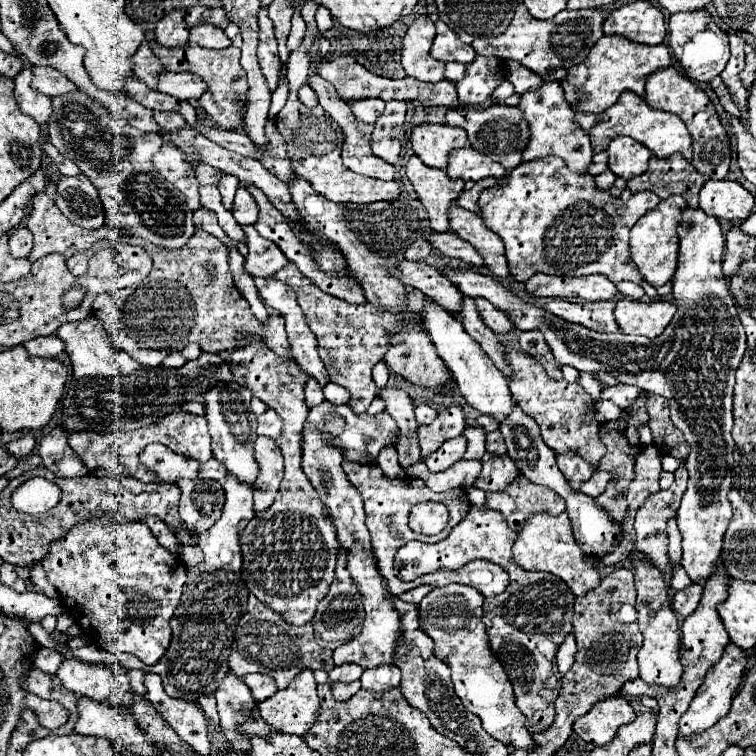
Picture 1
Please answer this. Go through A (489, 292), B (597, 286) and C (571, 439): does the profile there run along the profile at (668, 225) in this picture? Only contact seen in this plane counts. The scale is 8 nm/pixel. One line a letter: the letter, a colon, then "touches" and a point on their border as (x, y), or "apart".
A: touches (678, 243)
B: apart
C: apart

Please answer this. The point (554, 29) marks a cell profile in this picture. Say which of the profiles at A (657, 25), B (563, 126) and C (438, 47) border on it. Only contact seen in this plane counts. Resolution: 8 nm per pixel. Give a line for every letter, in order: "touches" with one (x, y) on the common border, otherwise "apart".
A: touches (602, 25)
B: touches (552, 80)
C: touches (474, 50)

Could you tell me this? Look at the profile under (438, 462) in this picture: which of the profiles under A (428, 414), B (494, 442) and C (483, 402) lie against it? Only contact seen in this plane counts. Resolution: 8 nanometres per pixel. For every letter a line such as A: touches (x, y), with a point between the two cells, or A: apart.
A: apart
B: apart
C: apart

